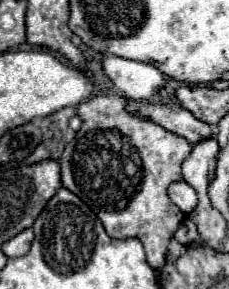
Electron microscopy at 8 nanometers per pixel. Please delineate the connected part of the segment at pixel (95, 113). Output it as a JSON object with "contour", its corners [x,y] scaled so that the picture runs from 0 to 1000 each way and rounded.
{"contour":[[[515,322],[410,329],[393,349],[341,363],[341,405],[358,412],[358,439],[341,446],[332,481],[306,488],[271,529],[271,640],[323,675],[341,675],[428,744],[472,813],[498,813],[507,827],[603,820],[629,841],[655,924],[707,931],[725,903],[725,848],[803,765],[803,737],[734,682],[734,640],[795,619],[786,578],[830,536],[838,502],[803,474],[699,439],[690,426],[550,384],[550,363],[559,343]]]}

